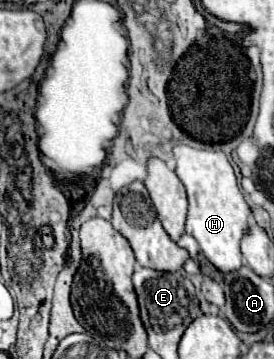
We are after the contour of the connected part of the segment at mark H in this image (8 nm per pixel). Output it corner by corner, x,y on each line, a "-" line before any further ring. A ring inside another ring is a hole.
175,145
175,173
181,179
181,183
187,189
189,197
189,213
185,231
193,235
205,253
205,257
223,273
235,271
243,265
239,241
247,231
247,217
249,217
249,205
243,199
243,193
239,189
237,177
233,173
231,163
223,153
217,151
201,151
193,149
189,145

